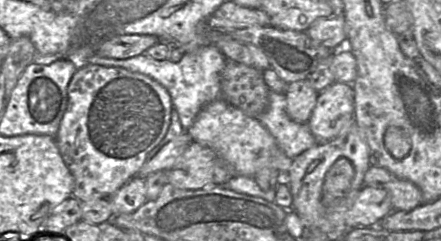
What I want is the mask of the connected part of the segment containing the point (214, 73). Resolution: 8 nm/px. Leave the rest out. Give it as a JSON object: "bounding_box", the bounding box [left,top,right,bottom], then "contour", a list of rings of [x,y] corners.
{"bounding_box":[87,45,226,131],"contour":[[[204,45],[188,51],[176,63],[169,60],[155,60],[145,54],[128,59],[113,59],[94,54],[87,59],[88,64],[124,68],[144,74],[160,83],[170,94],[172,108],[178,113],[184,131],[192,126],[196,116],[205,105],[221,98],[220,78],[225,62],[226,57],[215,45]]]}

